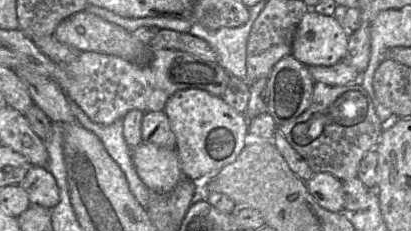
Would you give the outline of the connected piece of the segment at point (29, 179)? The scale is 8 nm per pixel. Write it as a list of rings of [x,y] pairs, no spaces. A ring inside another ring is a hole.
[[[32,166],[18,185],[26,191],[32,205],[51,210],[60,200],[57,182],[45,167]]]

